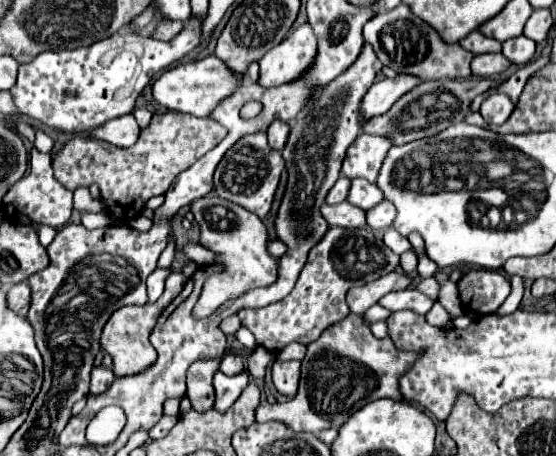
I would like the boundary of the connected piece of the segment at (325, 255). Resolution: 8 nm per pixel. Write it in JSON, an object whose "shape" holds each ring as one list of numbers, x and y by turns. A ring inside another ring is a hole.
{"shape":[[331,227,325,237,309,251,307,263,297,279,295,289,283,301,277,301,269,307,239,309,241,325,247,327,255,335,257,345,269,353,277,353,293,341,307,345,315,341,325,327,341,321,341,317,349,313,349,309,345,309,345,293,351,287,375,281,377,277,397,269,397,265,399,255,393,253,375,235,373,229]]}

